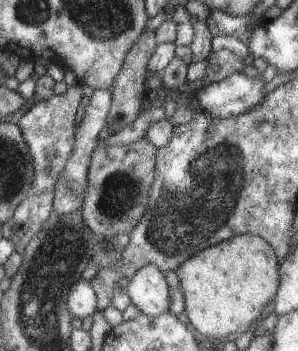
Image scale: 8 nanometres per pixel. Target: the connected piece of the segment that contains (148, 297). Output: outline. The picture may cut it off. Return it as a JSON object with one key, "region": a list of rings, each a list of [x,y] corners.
{"region":[[[154,265],[140,267],[119,289],[128,295],[130,304],[141,314],[158,317],[168,311],[166,278]]]}

